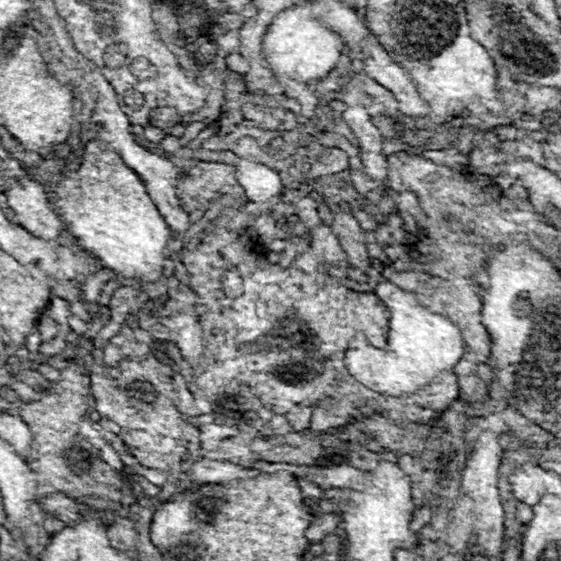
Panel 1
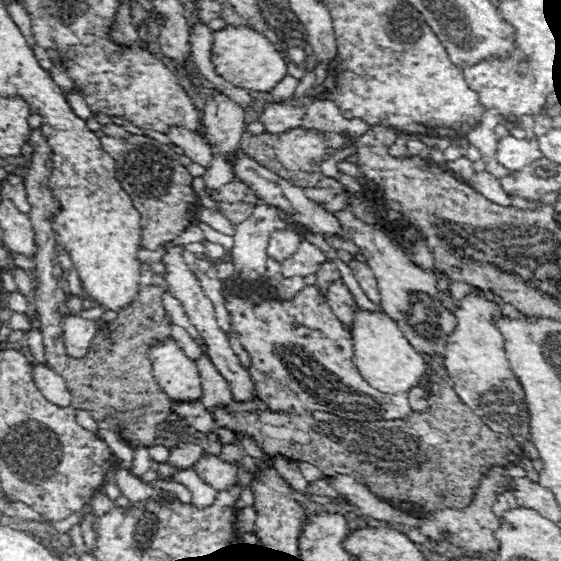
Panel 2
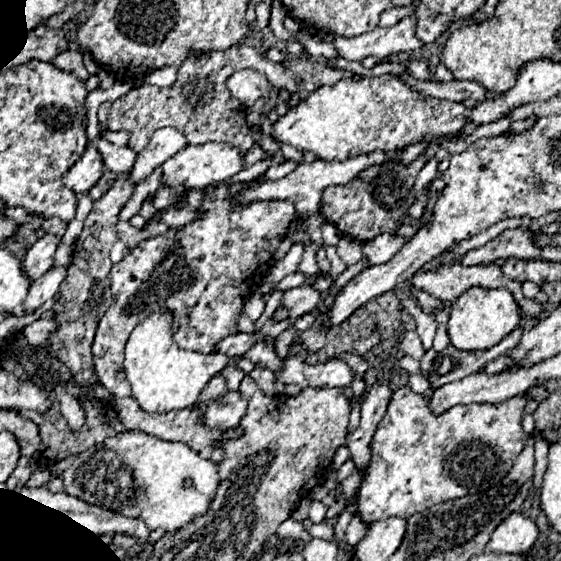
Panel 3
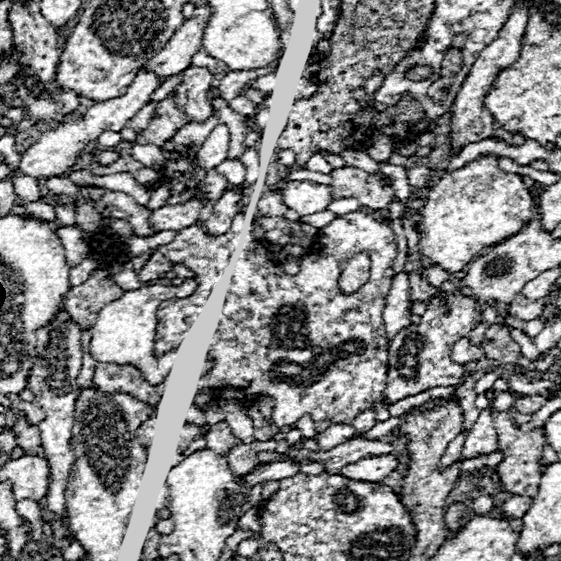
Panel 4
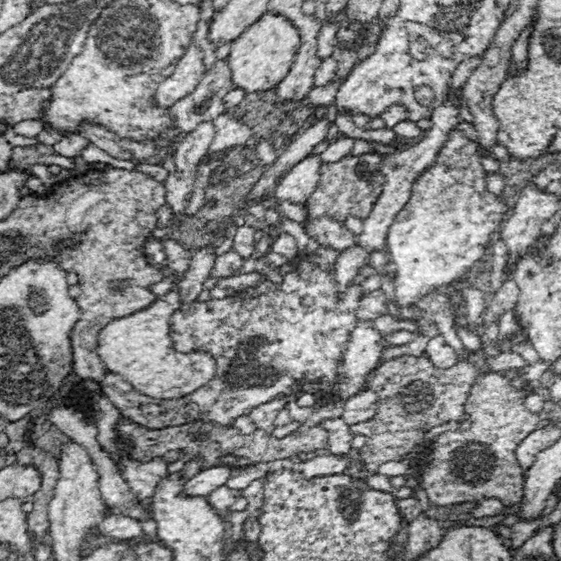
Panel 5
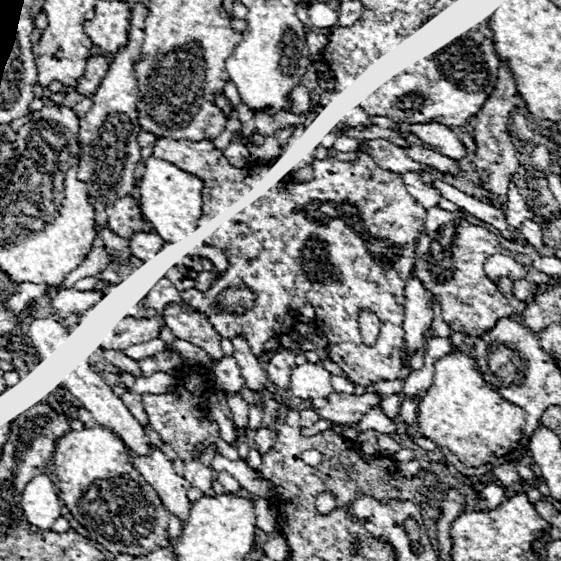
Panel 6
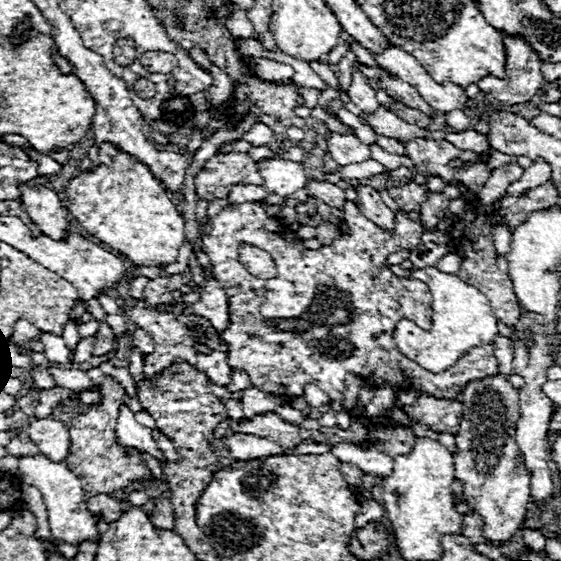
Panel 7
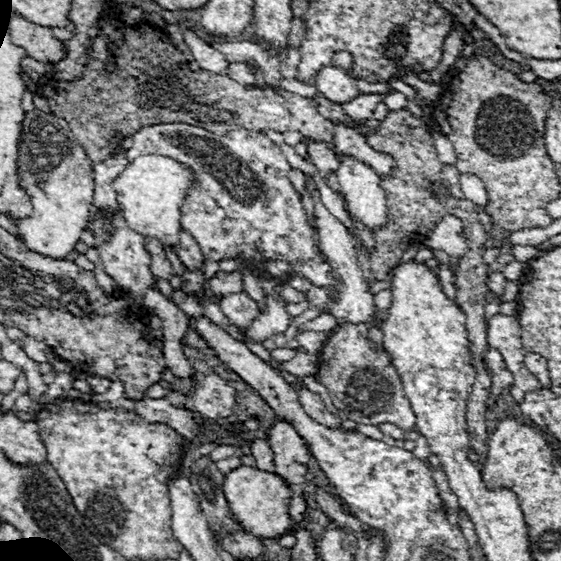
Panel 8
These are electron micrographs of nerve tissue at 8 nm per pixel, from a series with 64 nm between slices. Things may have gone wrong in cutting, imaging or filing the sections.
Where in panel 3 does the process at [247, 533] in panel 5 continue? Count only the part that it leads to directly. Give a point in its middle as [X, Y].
[19, 216]

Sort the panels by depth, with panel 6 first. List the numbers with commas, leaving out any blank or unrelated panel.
6, 4, 7, 1, 5, 3, 8, 2

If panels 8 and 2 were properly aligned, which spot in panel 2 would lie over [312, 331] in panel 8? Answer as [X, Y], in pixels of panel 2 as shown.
[209, 225]

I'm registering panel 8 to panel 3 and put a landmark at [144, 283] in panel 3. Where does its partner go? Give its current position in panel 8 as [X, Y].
[241, 164]

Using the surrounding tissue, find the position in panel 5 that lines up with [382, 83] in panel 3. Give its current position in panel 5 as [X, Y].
[478, 216]

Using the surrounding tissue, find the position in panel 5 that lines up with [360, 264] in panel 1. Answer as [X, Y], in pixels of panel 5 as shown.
[195, 278]

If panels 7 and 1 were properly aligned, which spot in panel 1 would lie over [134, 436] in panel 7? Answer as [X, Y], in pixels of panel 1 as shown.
[94, 444]

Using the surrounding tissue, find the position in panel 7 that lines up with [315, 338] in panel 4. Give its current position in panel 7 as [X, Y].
[302, 311]

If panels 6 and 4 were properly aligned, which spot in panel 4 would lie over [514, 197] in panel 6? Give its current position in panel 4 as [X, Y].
[467, 426]

